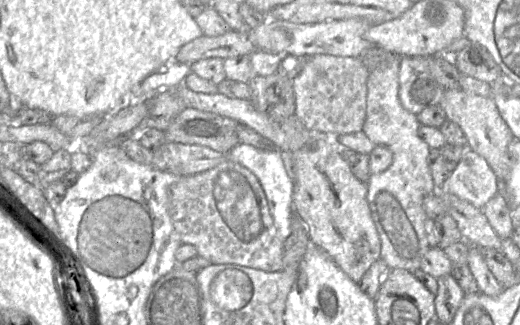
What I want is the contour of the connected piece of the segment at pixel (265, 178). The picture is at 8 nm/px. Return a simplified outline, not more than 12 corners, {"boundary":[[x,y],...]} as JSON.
{"boundary":[[238,144],[226,157],[257,177],[278,236],[291,234],[293,180],[280,151]]}

